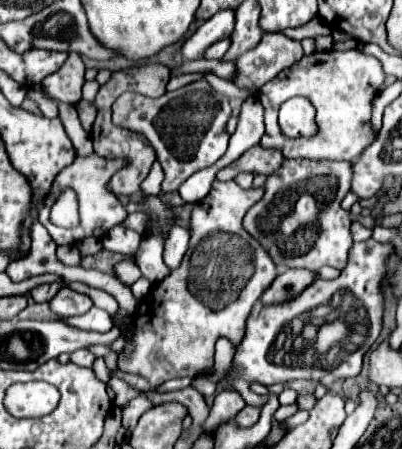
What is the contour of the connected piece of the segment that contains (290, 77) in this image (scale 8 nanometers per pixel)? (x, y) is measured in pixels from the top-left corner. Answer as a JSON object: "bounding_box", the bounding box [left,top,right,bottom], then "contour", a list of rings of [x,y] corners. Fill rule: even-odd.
{"bounding_box":[257,48,385,160],"contour":[[[359,48],[353,50],[327,50],[303,56],[293,68],[275,76],[265,84],[257,98],[265,108],[265,134],[261,138],[263,148],[275,148],[285,158],[309,158],[309,160],[357,160],[361,152],[375,140],[375,132],[369,126],[373,98],[385,82],[385,70],[381,62],[373,56],[361,54]],[[307,96],[317,110],[319,134],[313,138],[285,138],[277,124],[279,106],[293,98]]]}

